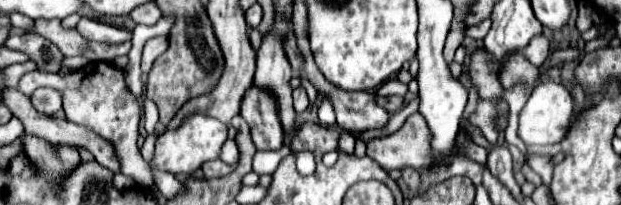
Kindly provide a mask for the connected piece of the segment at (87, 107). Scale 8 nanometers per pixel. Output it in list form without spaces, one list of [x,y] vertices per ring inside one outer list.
[[[96,61],[96,63],[88,63],[84,67],[80,67],[78,71],[72,71],[70,75],[60,75],[60,73],[30,73],[26,77],[22,77],[22,81],[18,83],[18,89],[24,95],[32,95],[38,87],[52,87],[56,91],[62,93],[62,101],[64,101],[64,111],[66,111],[66,119],[84,127],[90,127],[92,131],[96,131],[100,137],[108,139],[118,157],[120,157],[120,165],[122,165],[122,175],[132,177],[138,185],[142,187],[152,187],[154,179],[150,173],[148,163],[142,159],[136,141],[138,141],[138,125],[140,125],[140,117],[142,117],[142,103],[140,99],[128,89],[126,81],[124,81],[124,71],[120,67],[116,67],[114,63],[106,63],[106,61]]]

